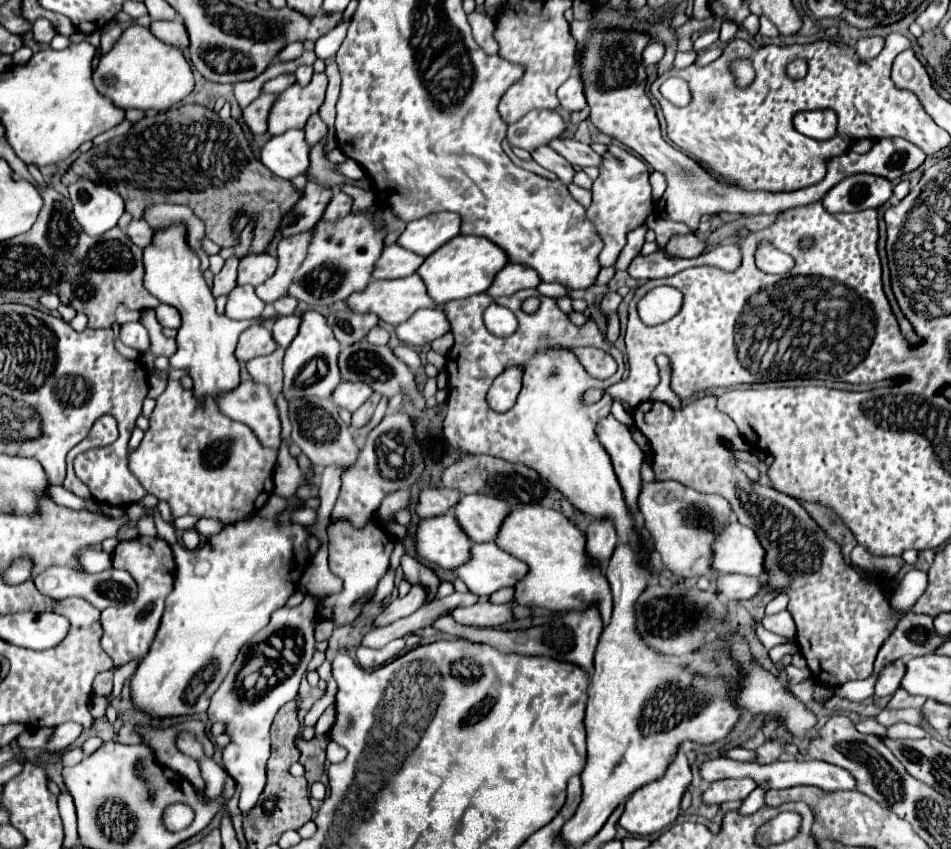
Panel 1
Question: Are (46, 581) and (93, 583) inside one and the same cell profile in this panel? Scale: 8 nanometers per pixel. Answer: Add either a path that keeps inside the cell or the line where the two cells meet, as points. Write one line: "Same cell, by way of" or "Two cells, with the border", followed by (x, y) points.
Same cell, by way of (50, 591)

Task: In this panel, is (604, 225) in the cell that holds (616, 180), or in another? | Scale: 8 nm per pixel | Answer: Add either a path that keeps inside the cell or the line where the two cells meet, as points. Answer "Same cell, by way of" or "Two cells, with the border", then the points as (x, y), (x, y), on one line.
Same cell, by way of (603, 214)

